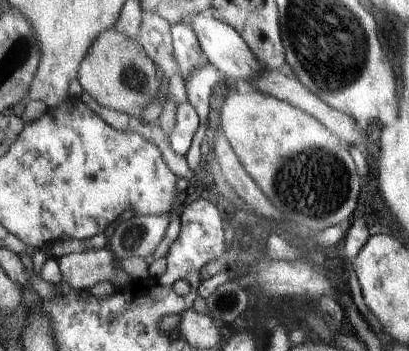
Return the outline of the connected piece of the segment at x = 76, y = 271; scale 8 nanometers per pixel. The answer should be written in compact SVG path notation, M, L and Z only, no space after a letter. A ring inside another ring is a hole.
M108 247L87 248L83 252L69 253L56 259L63 281L69 284L69 291L88 292L94 285L110 281L118 289L131 283L131 277L121 269Z

